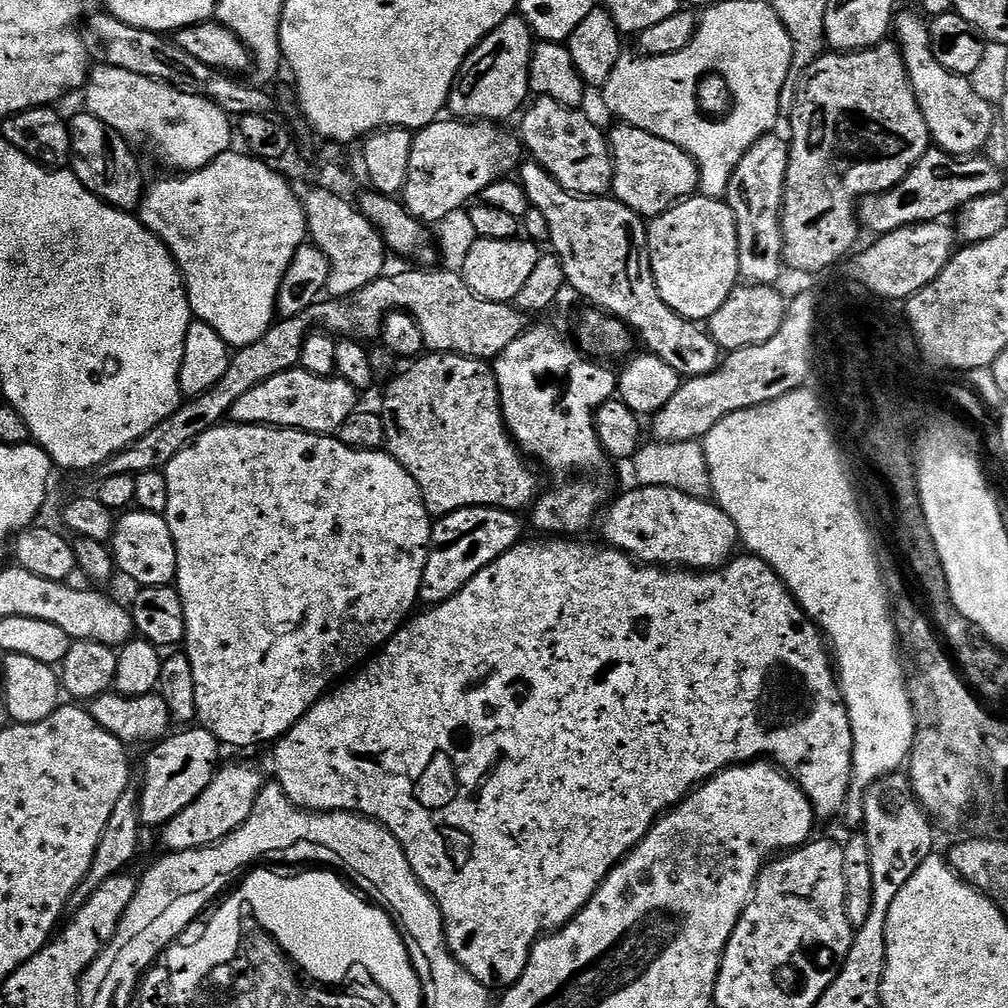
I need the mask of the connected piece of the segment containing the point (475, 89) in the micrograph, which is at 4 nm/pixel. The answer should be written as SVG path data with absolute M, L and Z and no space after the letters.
M519 14L507 16L464 59L464 65L461 66L460 74L453 82L452 92L448 96L447 111L462 120L489 122L505 122L516 111L519 113L530 96L528 79L533 47L534 33L524 17Z

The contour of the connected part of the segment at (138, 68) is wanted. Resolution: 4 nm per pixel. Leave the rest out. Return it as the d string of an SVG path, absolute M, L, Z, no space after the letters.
M99 11L87 17L86 25L88 24L89 30L92 31L93 38L100 43L100 48L104 51L103 59L107 63L122 70L130 70L130 74L142 74L146 78L161 80L164 84L173 84L184 92L204 96L233 118L273 111L270 93L263 92L260 88L251 88L248 84L236 84L235 75L200 62L194 55L188 54L181 45L176 44L175 39L167 35L126 26L126 22L108 15L107 11Z

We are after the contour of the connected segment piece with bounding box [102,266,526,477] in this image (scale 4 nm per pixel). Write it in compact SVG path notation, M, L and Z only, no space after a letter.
M416 266L413 272L400 272L397 276L385 274L374 282L370 282L370 286L358 290L351 298L324 298L305 310L301 316L286 316L277 319L266 330L266 334L258 338L258 342L250 342L250 346L237 348L232 352L232 361L226 366L226 374L222 374L222 378L218 378L218 382L214 382L214 386L210 386L206 394L198 394L185 399L173 416L158 422L154 430L142 434L142 438L135 440L129 448L123 448L117 456L110 457L102 465L103 475L126 474L136 477L140 472L164 469L184 447L193 444L202 434L206 434L208 428L215 428L221 423L231 413L234 402L242 398L242 394L246 394L246 390L254 390L254 386L297 367L300 362L300 351L304 345L304 337L315 328L335 334L340 338L351 338L361 342L369 342L368 340L372 339L375 341L379 337L380 327L384 325L388 313L399 310L409 312L418 322L418 330L422 330L424 346L428 352L453 352L459 356L472 356L475 360L495 361L496 357L501 356L506 350L506 346L510 346L510 342L514 342L525 332L525 313L511 303L499 304L482 298L477 292L470 290L470 286L459 271L447 272L446 269L440 267Z

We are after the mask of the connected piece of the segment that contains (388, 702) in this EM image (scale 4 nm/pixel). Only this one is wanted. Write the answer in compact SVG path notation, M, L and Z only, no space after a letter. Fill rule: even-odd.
M580 538L536 539L540 540L532 540L529 544L527 542L515 544L509 552L504 552L492 564L486 565L455 596L443 600L441 604L429 607L424 610L421 616L419 614L413 615L389 638L387 644L363 665L362 670L357 671L351 678L345 679L331 694L321 696L319 702L270 748L272 751L272 772L276 775L273 776L275 783L280 785L281 790L287 794L289 800L296 807L313 812L359 813L361 816L367 816L370 820L377 820L385 828L391 830L394 838L398 838L414 874L422 882L426 891L436 899L436 905L440 907L440 913L444 919L444 936L448 939L448 948L452 951L452 956L471 976L478 982L482 982L489 990L511 988L528 964L528 955L532 953L532 945L549 930L559 930L565 924L569 924L590 902L590 898L596 893L602 881L612 873L612 869L636 847L638 842L642 842L642 838L652 829L652 825L669 808L676 807L693 788L703 784L711 776L717 776L722 769L730 768L734 764L747 764L753 760L767 758L783 768L800 785L801 790L808 795L808 800L815 808L817 817L820 818L824 818L824 816L839 817L843 813L844 799L852 777L852 747L854 746L852 727L848 717L848 708L844 704L844 696L840 693L838 673L834 667L834 660L830 655L826 637L819 627L808 619L808 615L801 608L800 603L780 583L778 574L769 564L762 562L754 555L743 554L744 556L737 555L729 560L719 570L673 570L668 566L641 566L625 552L620 552L611 546L595 548L592 544L583 544L583 539ZM708 640L720 640L720 657L717 660L708 656L707 650L704 649ZM764 736L768 736L768 740L780 740L780 748L760 748L760 744L752 744L752 740L764 740Z

